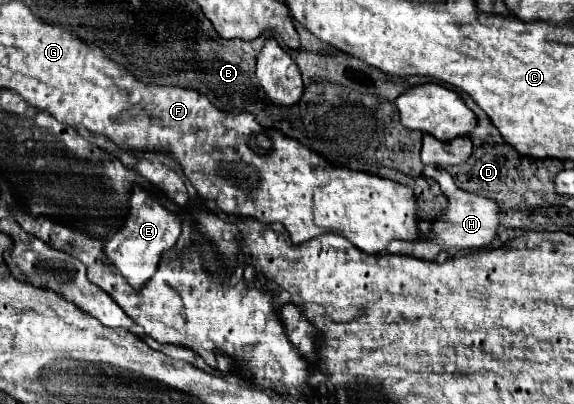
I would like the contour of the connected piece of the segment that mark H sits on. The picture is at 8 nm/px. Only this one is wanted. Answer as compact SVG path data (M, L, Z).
M426 166L424 176L434 178L440 184L440 188L444 188L444 194L448 198L448 208L446 208L446 212L436 216L436 220L430 226L428 236L422 236L416 242L396 242L398 254L408 254L408 256L424 258L424 260L436 260L438 254L444 252L444 250L450 250L450 248L458 248L458 250L460 248L480 248L480 246L486 246L494 240L498 220L500 220L496 202L492 202L488 198L482 198L482 196L476 196L476 194L468 194L468 192L456 188L452 176L444 168Z

